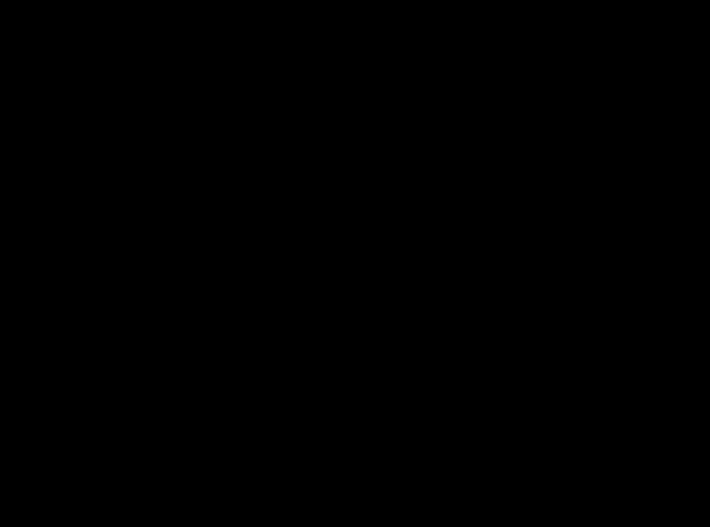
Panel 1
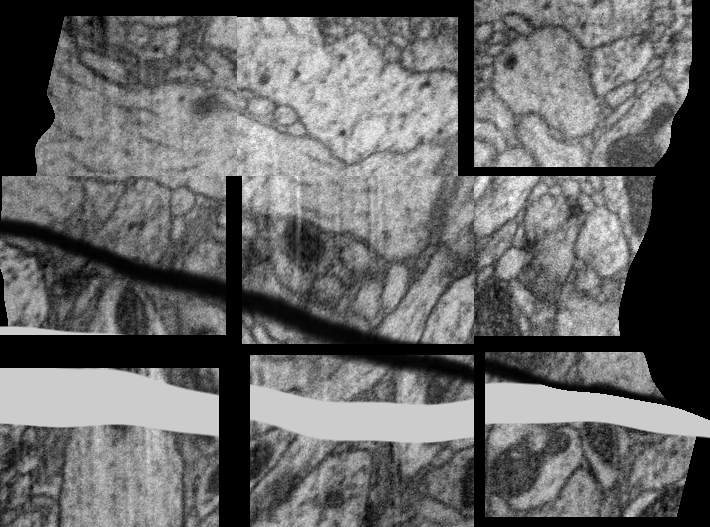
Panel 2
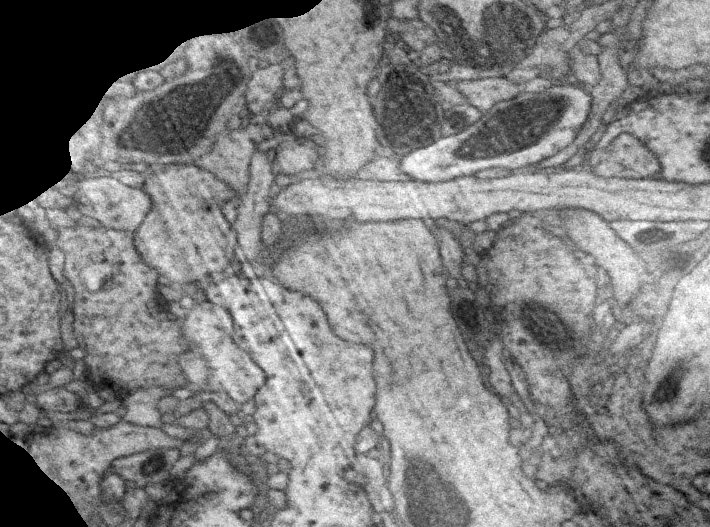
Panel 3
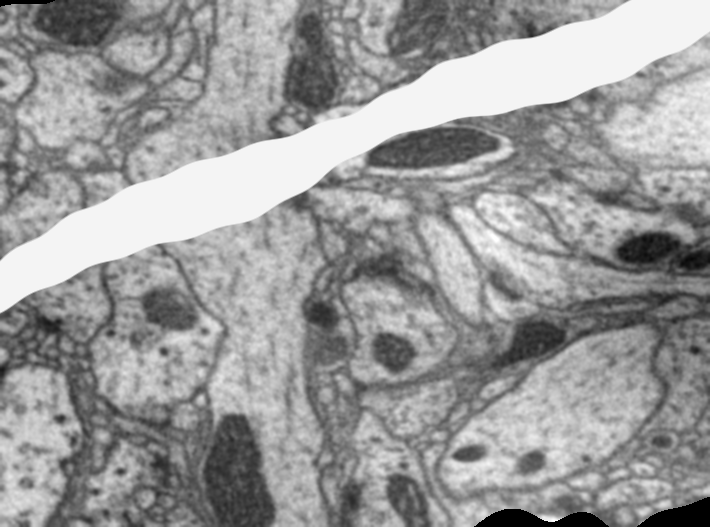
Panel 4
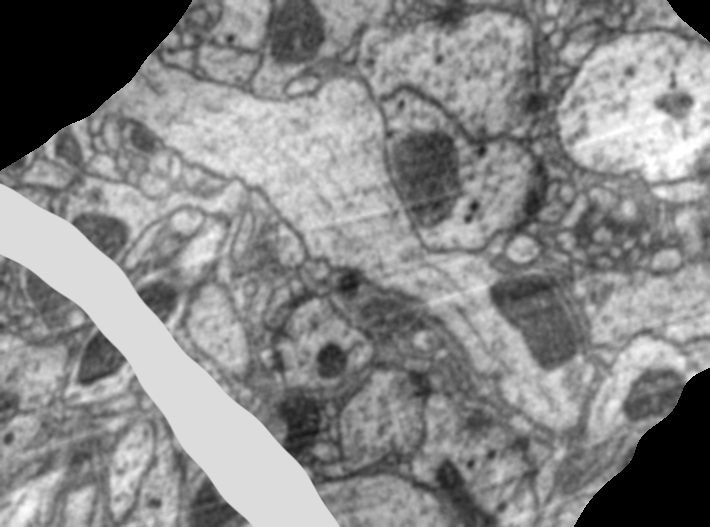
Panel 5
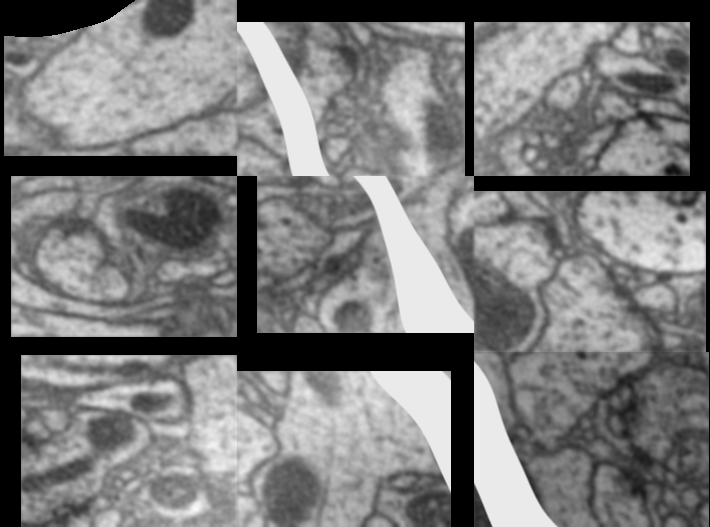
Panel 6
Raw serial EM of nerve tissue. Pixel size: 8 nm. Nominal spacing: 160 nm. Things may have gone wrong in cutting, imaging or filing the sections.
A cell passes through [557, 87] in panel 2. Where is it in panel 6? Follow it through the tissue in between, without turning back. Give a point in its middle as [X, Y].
[543, 496]

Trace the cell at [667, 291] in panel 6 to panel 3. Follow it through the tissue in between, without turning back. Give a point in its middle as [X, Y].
[147, 468]

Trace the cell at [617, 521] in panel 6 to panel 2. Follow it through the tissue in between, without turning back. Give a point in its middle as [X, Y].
[612, 65]

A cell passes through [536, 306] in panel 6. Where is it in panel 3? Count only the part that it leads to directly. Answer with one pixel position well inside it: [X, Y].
[318, 395]

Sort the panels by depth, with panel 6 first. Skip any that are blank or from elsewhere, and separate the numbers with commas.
6, 5, 4, 3, 2

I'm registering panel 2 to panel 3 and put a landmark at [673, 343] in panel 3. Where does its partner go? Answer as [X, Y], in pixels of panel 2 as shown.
[157, 314]

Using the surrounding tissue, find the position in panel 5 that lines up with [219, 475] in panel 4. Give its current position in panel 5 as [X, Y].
[540, 306]

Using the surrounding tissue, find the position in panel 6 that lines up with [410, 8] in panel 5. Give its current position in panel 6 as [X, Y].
[585, 413]

